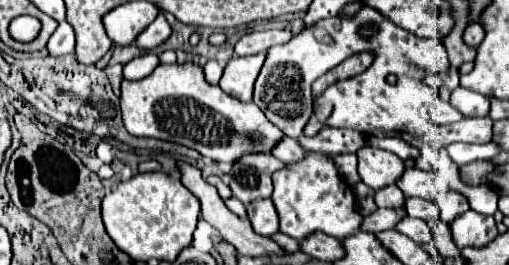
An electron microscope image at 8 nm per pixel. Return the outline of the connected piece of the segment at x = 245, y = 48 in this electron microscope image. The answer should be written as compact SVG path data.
M272 29L272 31L254 31L254 33L244 35L236 43L236 55L246 57L246 55L264 53L268 47L278 45L278 43L286 43L292 37L294 35L290 31L286 31L286 29L282 29L282 31L278 31L278 29Z

